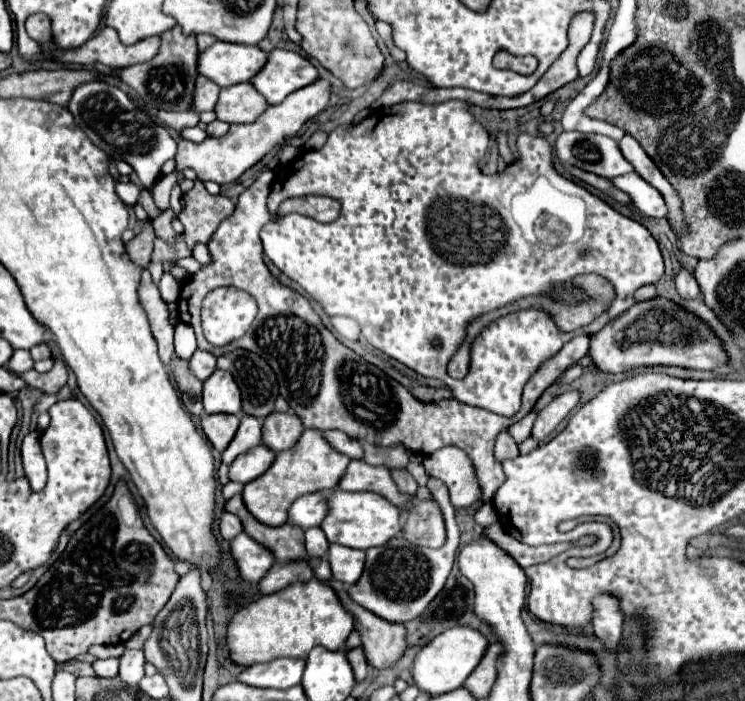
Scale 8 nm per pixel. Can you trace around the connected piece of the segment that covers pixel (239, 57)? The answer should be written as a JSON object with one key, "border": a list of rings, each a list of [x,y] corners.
{"border":[[[217,40],[211,48],[199,52],[197,72],[219,86],[233,86],[249,82],[249,78],[261,70],[265,60],[267,54],[259,46]]]}

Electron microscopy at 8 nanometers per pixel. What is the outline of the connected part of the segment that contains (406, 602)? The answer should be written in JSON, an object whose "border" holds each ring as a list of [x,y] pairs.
{"border":[[[429,478],[427,488],[433,494],[433,498],[439,504],[443,518],[445,518],[445,526],[447,526],[445,546],[431,550],[431,548],[409,544],[403,536],[395,536],[385,546],[375,546],[375,548],[367,550],[365,570],[363,570],[361,578],[353,586],[349,586],[349,596],[359,606],[371,610],[373,614],[377,614],[389,622],[401,624],[401,622],[413,620],[423,614],[423,610],[429,606],[429,602],[445,586],[445,580],[455,562],[455,552],[459,548],[459,526],[455,522],[455,510],[449,502],[449,490],[445,490],[445,484],[439,482],[437,478]]]}

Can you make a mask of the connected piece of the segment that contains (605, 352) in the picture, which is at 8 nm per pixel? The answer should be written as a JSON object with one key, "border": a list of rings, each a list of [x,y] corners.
{"border":[[[651,298],[633,304],[621,316],[613,318],[599,334],[591,336],[589,354],[603,372],[627,372],[637,366],[683,366],[699,370],[715,370],[729,364],[723,340],[693,312],[681,308],[669,298]]]}

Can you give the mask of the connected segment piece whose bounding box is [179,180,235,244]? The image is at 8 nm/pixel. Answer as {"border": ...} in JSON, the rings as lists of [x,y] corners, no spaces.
{"border":[[[195,180],[195,186],[181,198],[181,224],[201,224],[205,228],[205,244],[213,238],[219,224],[231,216],[235,204],[225,196],[213,196],[203,188],[201,180]]]}

